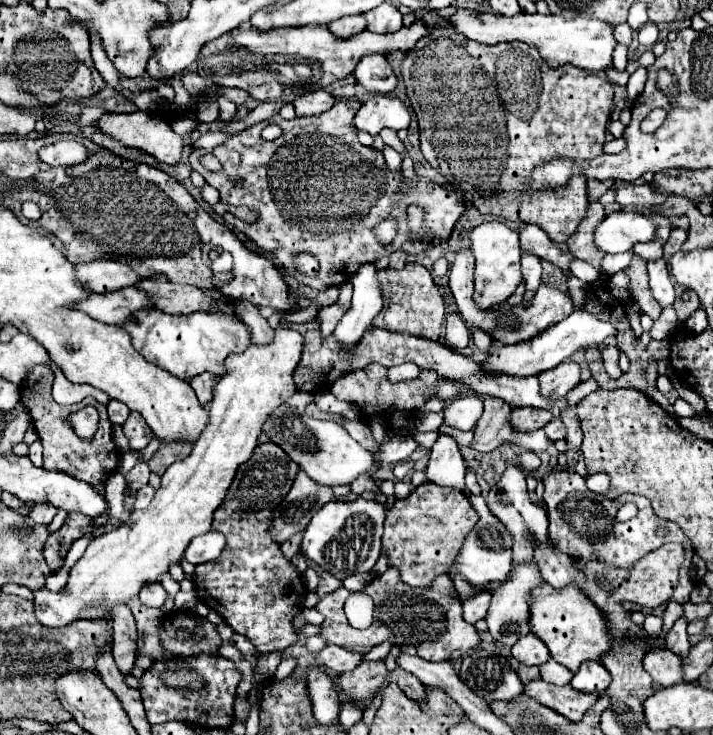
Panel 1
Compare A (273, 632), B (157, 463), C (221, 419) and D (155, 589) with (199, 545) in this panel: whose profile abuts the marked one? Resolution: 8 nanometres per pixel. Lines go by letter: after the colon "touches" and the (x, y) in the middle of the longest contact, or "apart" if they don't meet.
A: touches (220, 551)
B: apart
C: touches (191, 540)
D: apart

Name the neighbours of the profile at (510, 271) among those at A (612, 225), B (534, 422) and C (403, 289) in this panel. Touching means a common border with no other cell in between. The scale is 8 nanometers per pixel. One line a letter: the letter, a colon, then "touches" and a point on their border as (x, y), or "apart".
A: apart
B: apart
C: apart

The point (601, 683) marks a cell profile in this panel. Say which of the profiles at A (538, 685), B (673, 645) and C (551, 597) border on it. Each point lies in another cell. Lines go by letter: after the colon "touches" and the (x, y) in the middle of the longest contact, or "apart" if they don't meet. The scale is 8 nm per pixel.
A: touches (582, 691)
B: apart
C: touches (585, 660)

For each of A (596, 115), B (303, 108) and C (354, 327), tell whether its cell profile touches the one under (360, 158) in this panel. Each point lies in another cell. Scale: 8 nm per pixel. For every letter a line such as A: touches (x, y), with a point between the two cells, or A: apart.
A: touches (458, 188)
B: touches (317, 114)
C: touches (360, 266)

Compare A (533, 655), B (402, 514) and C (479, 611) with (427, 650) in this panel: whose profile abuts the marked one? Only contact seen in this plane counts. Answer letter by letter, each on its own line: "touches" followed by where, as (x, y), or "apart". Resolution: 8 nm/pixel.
A: apart
B: touches (415, 586)
C: touches (462, 615)

